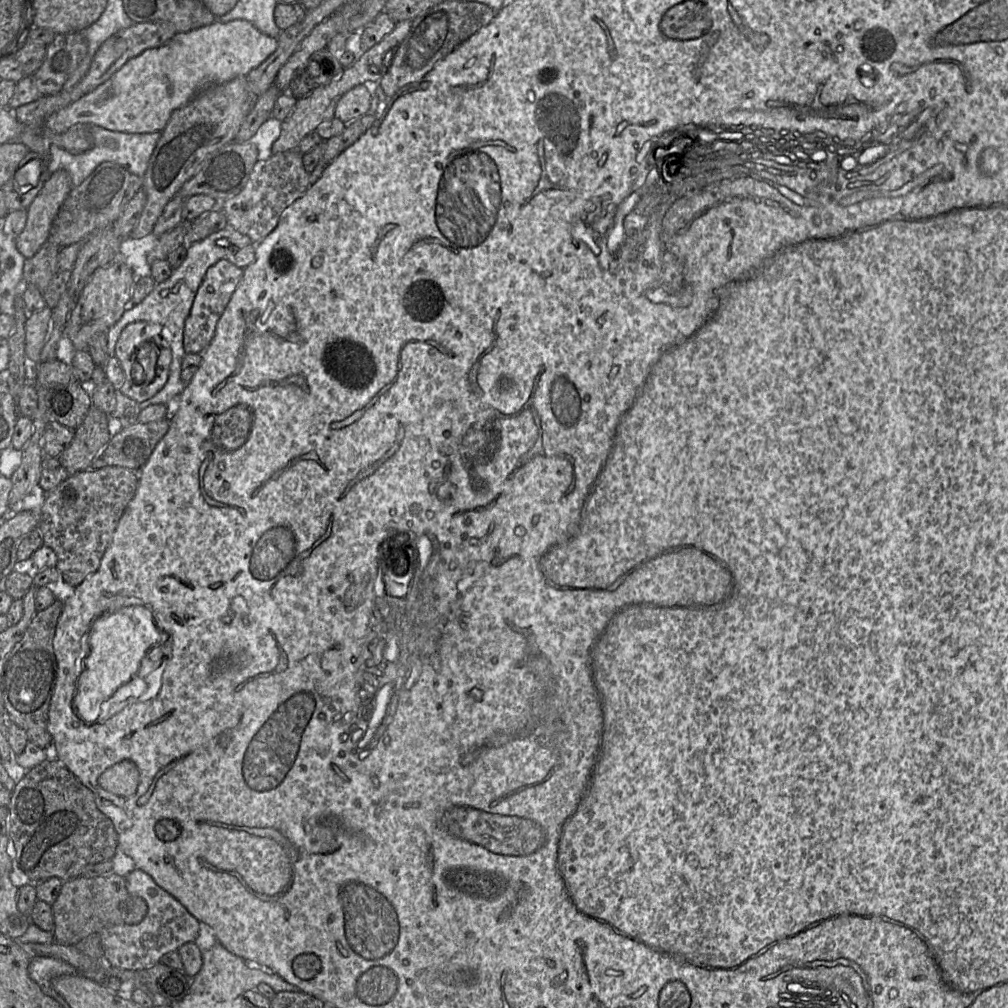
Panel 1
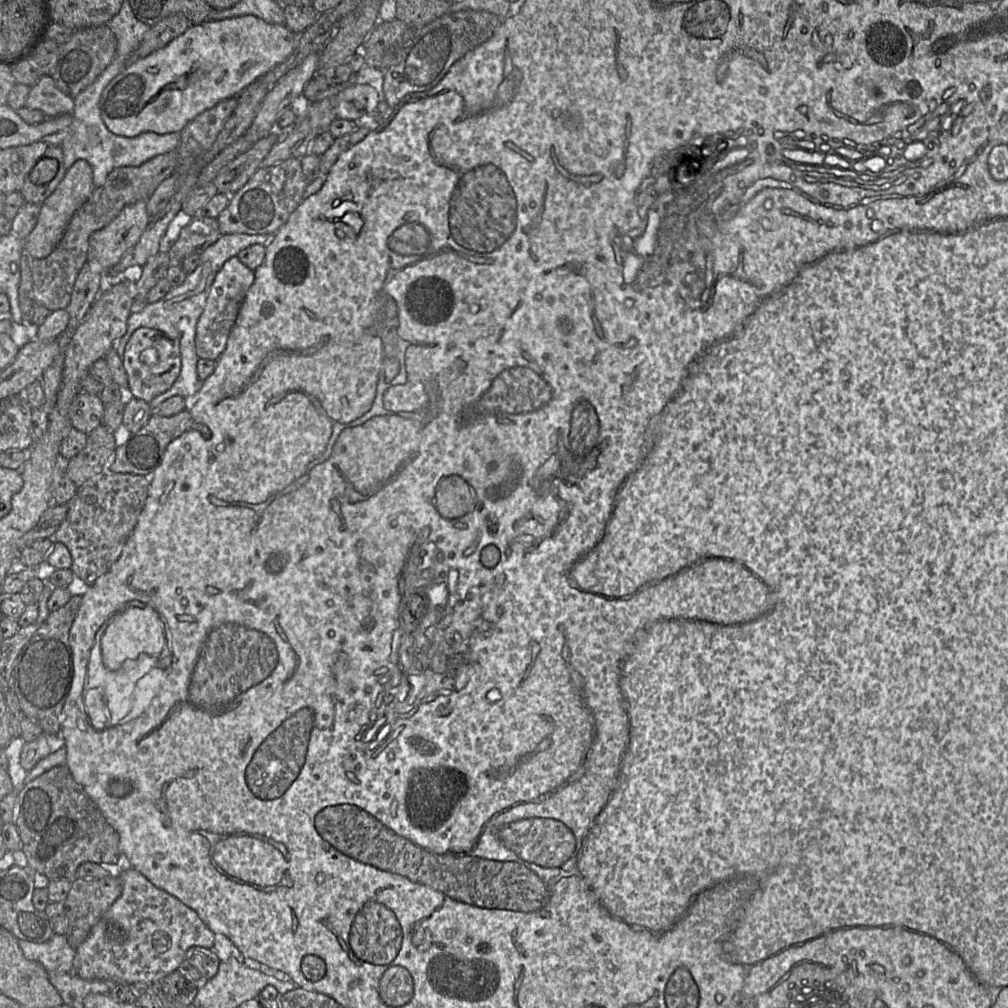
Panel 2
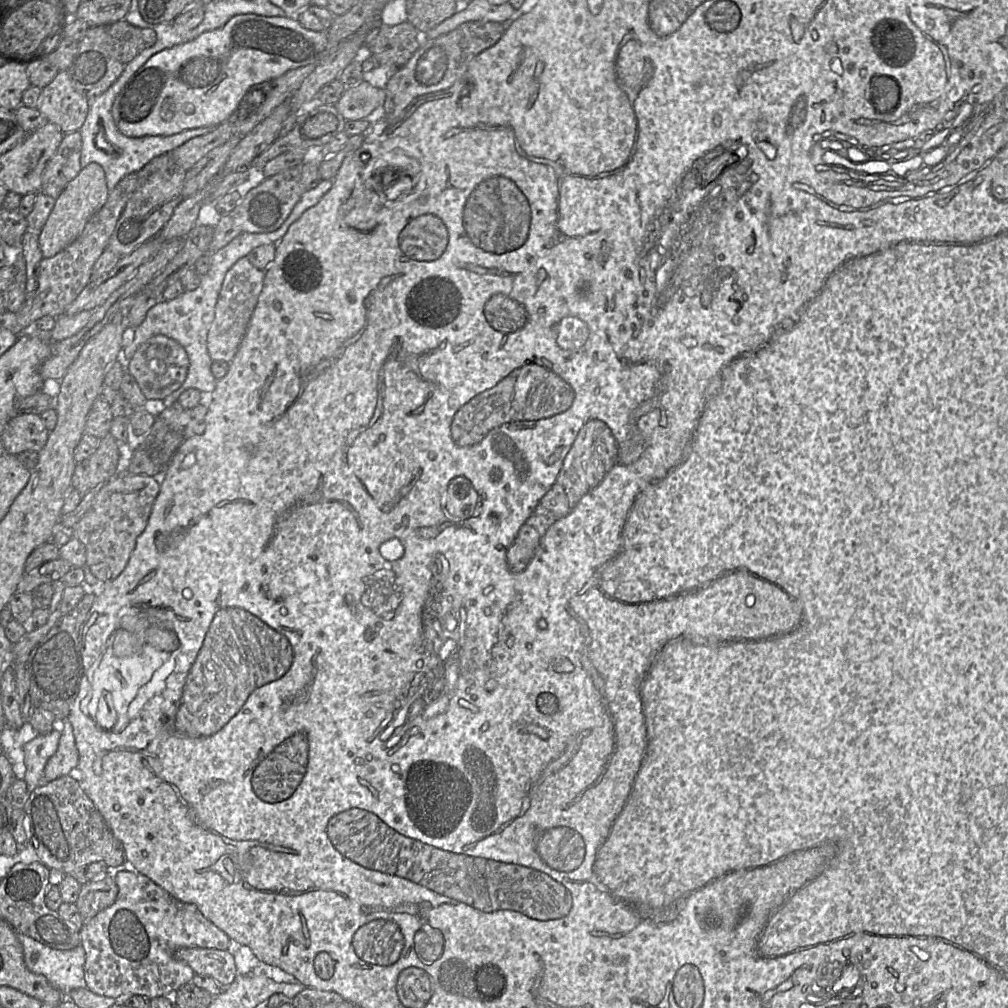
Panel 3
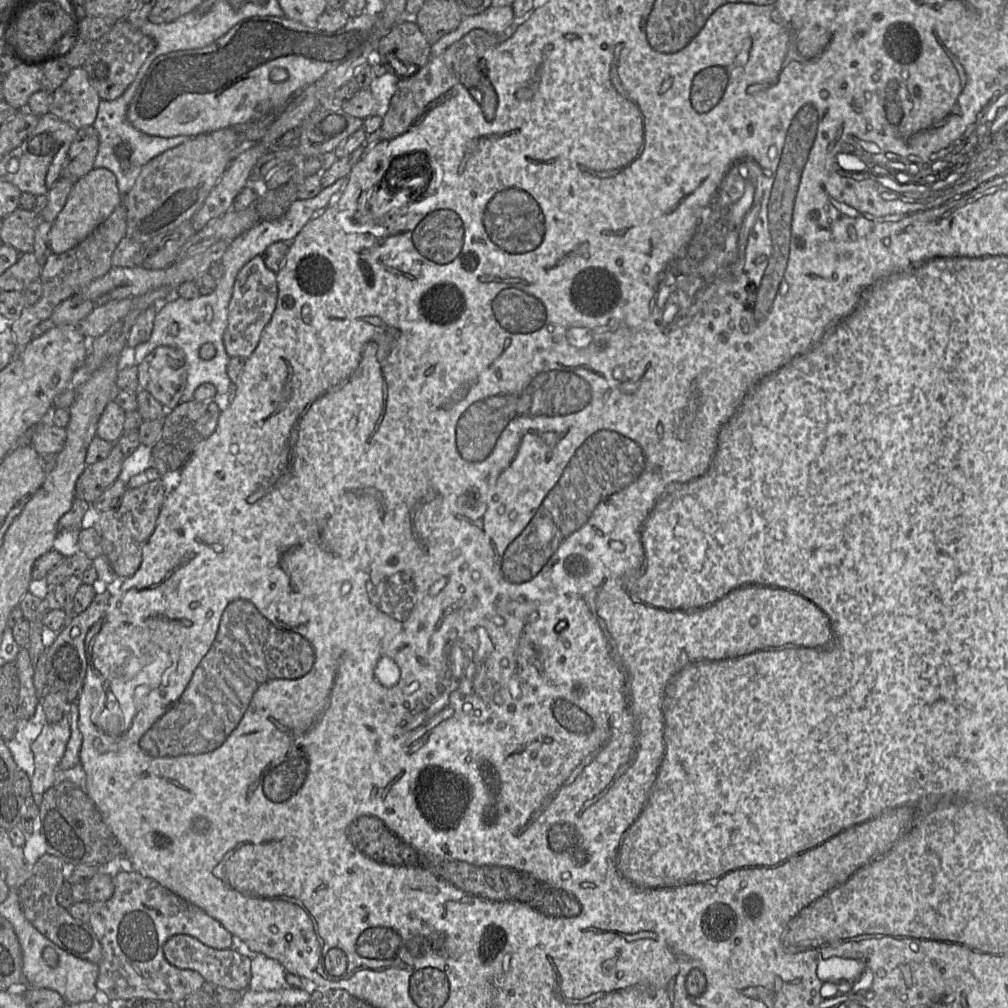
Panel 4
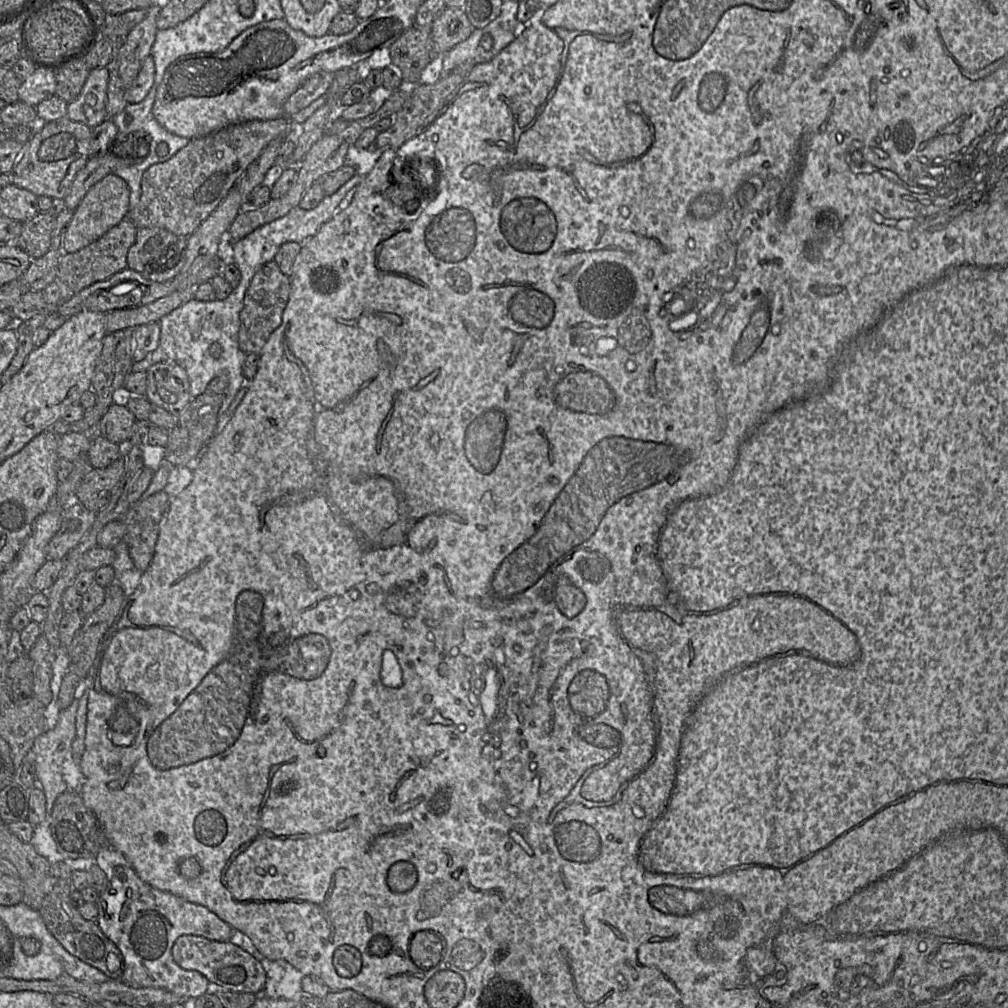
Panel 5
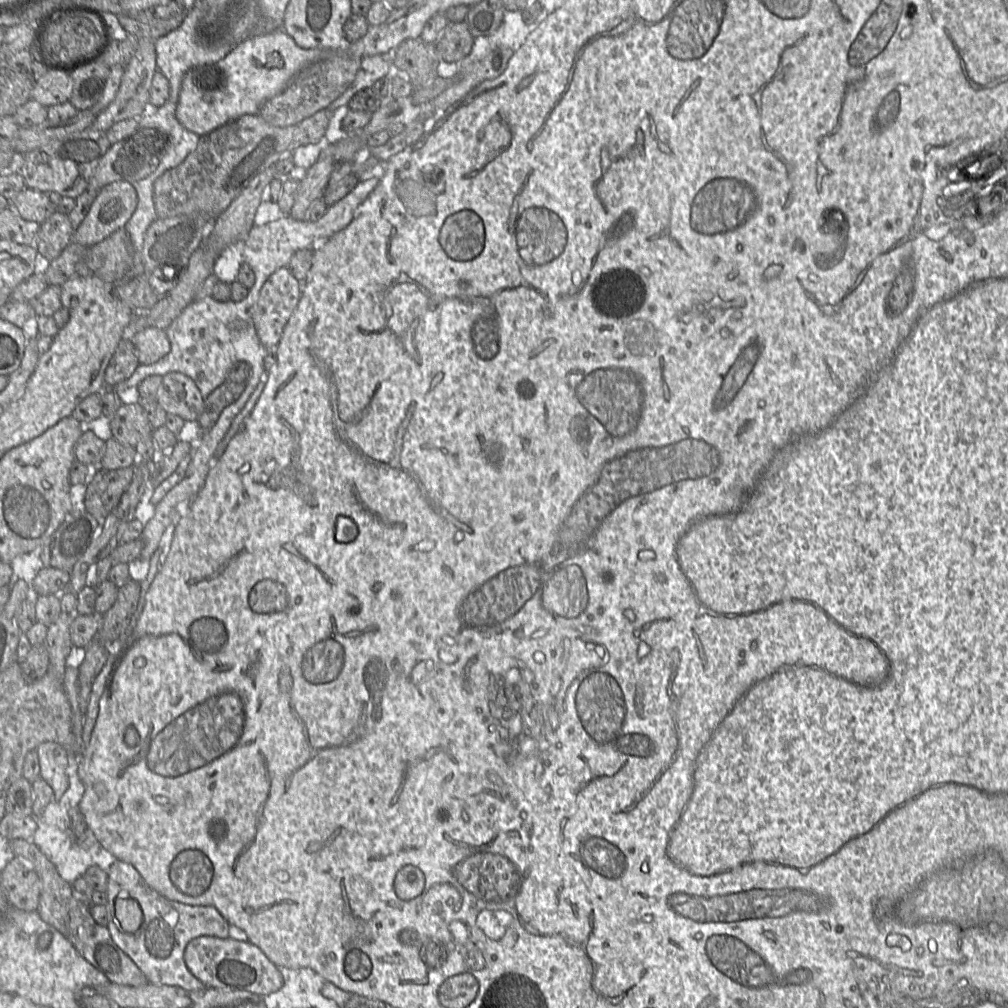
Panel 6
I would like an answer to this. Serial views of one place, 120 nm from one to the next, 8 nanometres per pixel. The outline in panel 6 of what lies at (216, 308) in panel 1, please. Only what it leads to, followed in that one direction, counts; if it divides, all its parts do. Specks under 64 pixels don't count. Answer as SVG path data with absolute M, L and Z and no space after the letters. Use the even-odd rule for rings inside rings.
M287 267L277 269L263 284L251 316L258 338L268 351L279 343L301 294L302 283Z

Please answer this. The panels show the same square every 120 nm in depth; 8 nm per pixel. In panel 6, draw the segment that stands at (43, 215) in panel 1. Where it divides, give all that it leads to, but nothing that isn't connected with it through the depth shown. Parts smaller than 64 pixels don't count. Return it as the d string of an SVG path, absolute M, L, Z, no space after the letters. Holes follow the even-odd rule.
M115 181L102 187L90 210L74 232L72 242L91 247L125 227L138 204L135 187Z

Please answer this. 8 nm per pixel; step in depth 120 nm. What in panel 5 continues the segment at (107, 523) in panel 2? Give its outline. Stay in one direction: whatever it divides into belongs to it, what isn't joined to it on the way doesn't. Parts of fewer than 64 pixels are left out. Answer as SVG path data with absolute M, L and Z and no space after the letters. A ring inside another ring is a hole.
M161 490L131 504L129 510L120 518L126 527L122 541L128 547L135 568L141 572L144 572L152 561L160 522L169 503L170 497Z

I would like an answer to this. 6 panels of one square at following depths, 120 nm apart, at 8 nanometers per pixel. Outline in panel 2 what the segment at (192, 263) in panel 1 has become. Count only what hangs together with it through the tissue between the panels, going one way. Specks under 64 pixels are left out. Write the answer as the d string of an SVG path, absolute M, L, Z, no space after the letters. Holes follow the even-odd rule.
M245 233L222 234L214 244L199 254L200 263L198 267L192 273L187 275L182 285L172 287L161 300L154 303L147 303L142 311L131 312L127 321L127 331L115 344L115 350L121 358L123 357L127 342L131 335L140 327L148 327L163 331L177 341L180 347L180 374L170 389L148 402L151 409L158 407L162 402L173 396L182 396L188 400L189 397L195 396L198 393L202 381L197 374L197 362L199 357L195 349L196 326L198 319L205 308L206 300L215 276L221 270L223 264L230 258L237 256L241 250L254 244L266 246L273 235L274 234L260 235Z

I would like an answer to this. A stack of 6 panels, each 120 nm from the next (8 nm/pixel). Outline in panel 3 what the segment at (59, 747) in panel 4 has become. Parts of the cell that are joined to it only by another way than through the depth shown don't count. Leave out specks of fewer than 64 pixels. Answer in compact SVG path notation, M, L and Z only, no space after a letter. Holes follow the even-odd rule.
M53 730L47 734L38 735L24 745L24 763L26 765L24 780L28 793L42 784L44 768L47 761L56 753L60 737L61 732Z

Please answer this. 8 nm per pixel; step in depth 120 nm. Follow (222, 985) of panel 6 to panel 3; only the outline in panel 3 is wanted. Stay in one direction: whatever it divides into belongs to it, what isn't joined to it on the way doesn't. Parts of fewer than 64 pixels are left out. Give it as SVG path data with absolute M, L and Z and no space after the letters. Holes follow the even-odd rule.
M181 948L174 958L185 962L195 974L206 975L223 986L230 985L238 975L234 956L227 950L215 948Z

